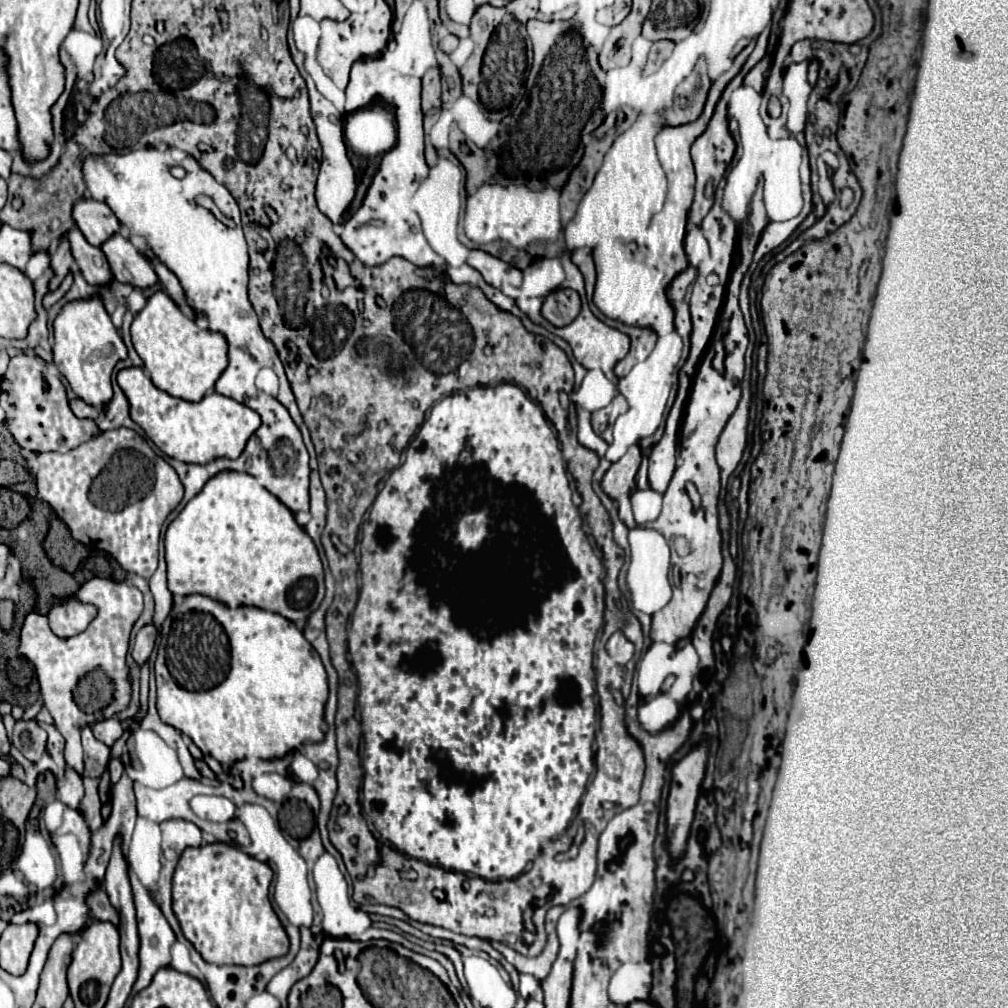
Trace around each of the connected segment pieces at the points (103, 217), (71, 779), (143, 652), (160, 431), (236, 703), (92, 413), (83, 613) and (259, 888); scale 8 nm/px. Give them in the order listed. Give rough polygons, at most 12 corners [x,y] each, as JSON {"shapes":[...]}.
{"shapes":[[[77,201],[73,217],[95,247],[119,233],[119,219],[109,205]],[[65,769],[57,799],[77,809],[83,797],[81,775]],[[147,623],[139,629],[133,657],[143,665],[149,659],[157,637],[157,627]],[[141,367],[117,383],[167,455],[237,459],[261,417],[225,395],[189,403]],[[177,597],[161,721],[225,767],[325,739],[327,673],[277,613]],[[83,399],[69,401],[77,417],[97,419],[99,409]],[[75,599],[49,611],[55,635],[81,633],[97,609]],[[227,843],[187,847],[173,913],[213,965],[287,955],[273,871]]]}

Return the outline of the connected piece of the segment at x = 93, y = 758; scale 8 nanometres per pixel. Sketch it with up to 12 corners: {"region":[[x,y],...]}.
{"region":[[81,731],[85,749],[83,777],[107,771],[111,749],[93,737]]}

